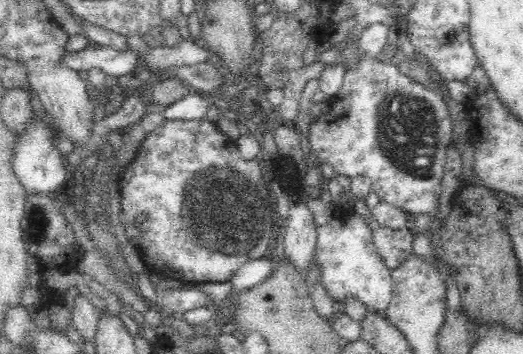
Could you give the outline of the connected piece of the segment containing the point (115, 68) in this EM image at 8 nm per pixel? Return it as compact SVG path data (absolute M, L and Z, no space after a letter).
M92 45L80 52L66 53L60 58L60 67L72 69L77 73L91 68L98 68L106 76L128 76L136 70L139 63L139 55L134 50L128 50L126 54L117 52L114 48Z

